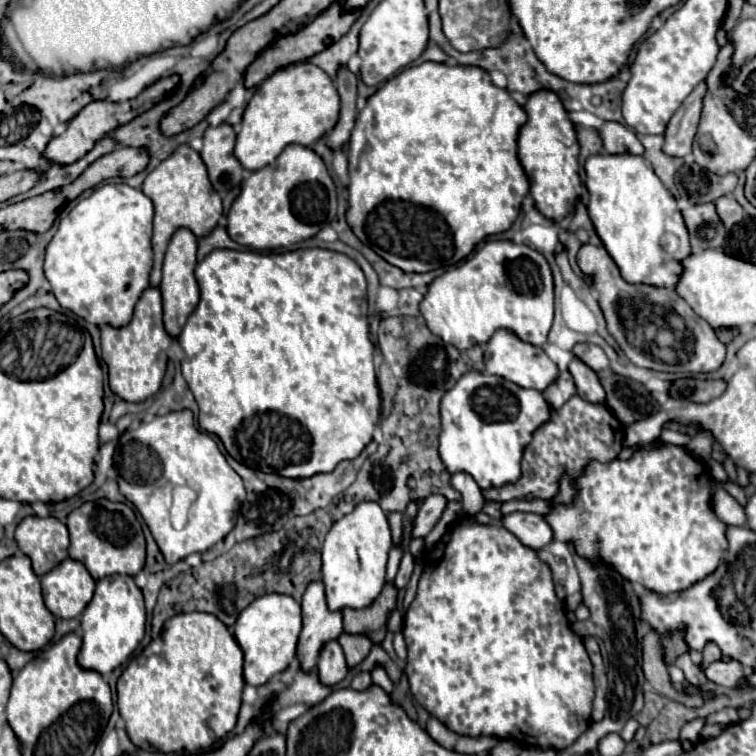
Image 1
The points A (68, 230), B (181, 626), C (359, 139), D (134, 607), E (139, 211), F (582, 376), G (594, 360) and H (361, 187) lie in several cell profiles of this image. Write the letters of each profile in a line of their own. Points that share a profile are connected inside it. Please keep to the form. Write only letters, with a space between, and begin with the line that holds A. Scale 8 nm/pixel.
A E
B
C H
D
F
G

